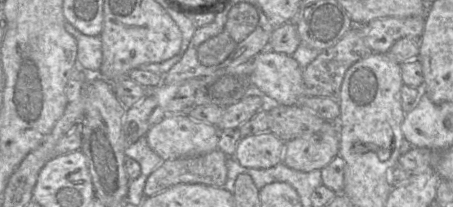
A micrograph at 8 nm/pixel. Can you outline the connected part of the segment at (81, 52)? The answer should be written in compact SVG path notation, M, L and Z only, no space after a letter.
M67 20L65 29L77 42L78 66L88 74L98 74L102 64L102 42L100 37L84 35Z

